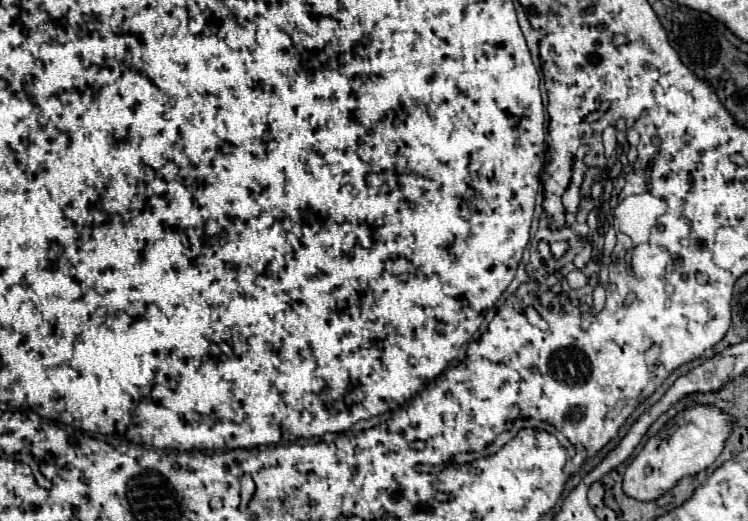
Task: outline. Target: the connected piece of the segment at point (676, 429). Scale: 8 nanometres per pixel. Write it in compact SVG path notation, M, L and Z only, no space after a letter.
M693 406L677 414L675 420L663 428L663 432L647 440L645 448L627 466L623 476L625 494L641 502L651 502L653 498L667 494L681 478L695 476L697 472L709 468L721 454L725 440L731 434L731 426L731 416L717 410L715 406Z

